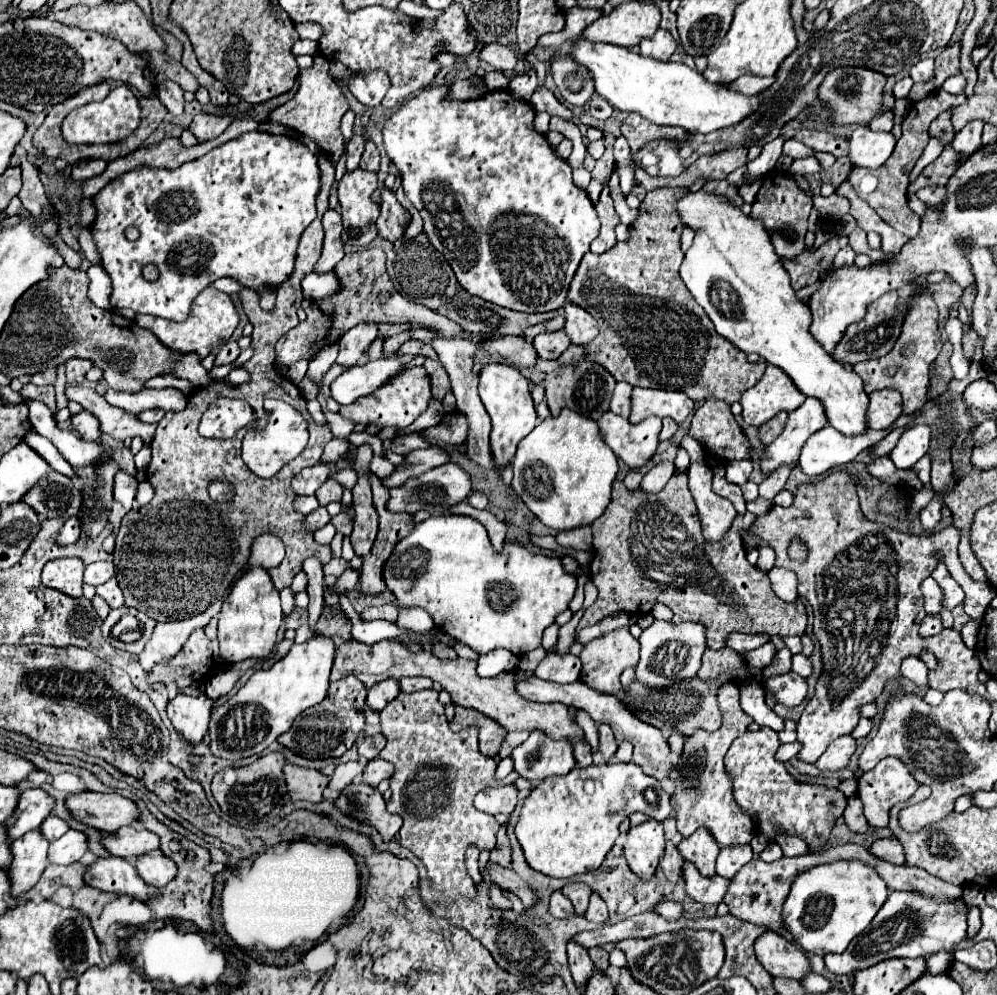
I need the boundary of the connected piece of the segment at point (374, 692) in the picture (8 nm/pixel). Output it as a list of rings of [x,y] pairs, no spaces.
[[[387,678],[387,680],[377,682],[375,686],[369,688],[367,706],[375,712],[381,712],[387,706],[387,702],[391,702],[397,694],[399,694],[399,682],[393,678]]]

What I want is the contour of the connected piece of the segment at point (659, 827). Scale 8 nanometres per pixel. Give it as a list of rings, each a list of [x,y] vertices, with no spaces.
[[[647,820],[639,826],[631,826],[627,840],[623,844],[623,856],[627,858],[629,868],[641,878],[653,878],[659,858],[665,850],[663,824],[657,820]]]

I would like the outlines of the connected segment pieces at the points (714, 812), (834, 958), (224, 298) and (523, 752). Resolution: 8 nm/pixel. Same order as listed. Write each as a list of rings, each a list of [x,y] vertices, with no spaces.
[[[725,684],[719,690],[719,710],[723,716],[723,724],[717,732],[705,732],[705,730],[697,730],[693,736],[689,736],[685,740],[685,750],[681,756],[681,766],[677,768],[677,802],[679,802],[679,810],[677,810],[677,830],[683,838],[689,838],[697,828],[705,826],[711,836],[715,838],[715,842],[721,848],[727,846],[741,846],[741,844],[749,844],[751,838],[755,836],[755,826],[751,822],[751,818],[747,818],[747,814],[743,814],[743,810],[737,806],[735,798],[733,798],[733,786],[731,780],[725,772],[723,766],[723,756],[729,750],[731,742],[741,736],[743,732],[747,732],[747,726],[753,722],[751,716],[747,716],[741,710],[739,704],[739,688],[735,684]]]
[[[891,892],[875,916],[875,922],[871,922],[863,934],[855,936],[843,954],[827,954],[825,966],[833,974],[851,974],[889,958],[927,958],[939,950],[949,950],[953,954],[955,944],[967,936],[967,912],[969,908],[963,902],[935,904],[919,892]]]
[[[209,286],[207,290],[203,290],[195,298],[191,312],[189,312],[189,318],[185,322],[177,324],[177,322],[169,322],[163,318],[155,318],[155,316],[137,316],[135,322],[137,322],[137,326],[151,330],[159,338],[159,342],[163,346],[167,346],[169,350],[179,352],[179,354],[193,354],[195,352],[203,360],[207,354],[211,354],[215,350],[217,344],[229,340],[229,336],[233,334],[233,330],[239,324],[239,316],[237,316],[237,310],[235,310],[231,298],[227,294],[215,290],[213,286]]]
[[[539,730],[531,732],[527,742],[513,750],[511,758],[515,762],[515,772],[529,782],[547,776],[563,776],[575,768],[571,742],[555,742]]]

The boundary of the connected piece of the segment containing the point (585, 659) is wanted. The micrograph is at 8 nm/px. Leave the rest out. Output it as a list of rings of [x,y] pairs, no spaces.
[[[617,628],[613,632],[607,632],[599,638],[595,638],[593,642],[585,644],[581,654],[581,676],[579,680],[583,680],[583,684],[593,686],[595,690],[601,690],[605,694],[619,694],[621,692],[621,682],[619,676],[627,666],[635,666],[639,662],[639,654],[637,654],[637,640],[629,634],[629,628]]]

